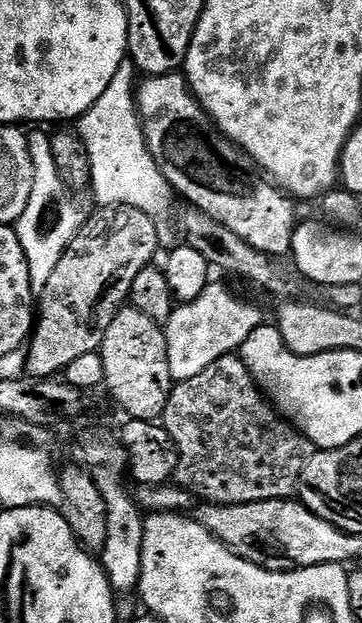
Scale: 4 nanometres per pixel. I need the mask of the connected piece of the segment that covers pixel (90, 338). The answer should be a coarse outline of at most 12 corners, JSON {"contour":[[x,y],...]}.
{"contour":[[100,207],[38,293],[27,376],[99,350],[160,233]]}

